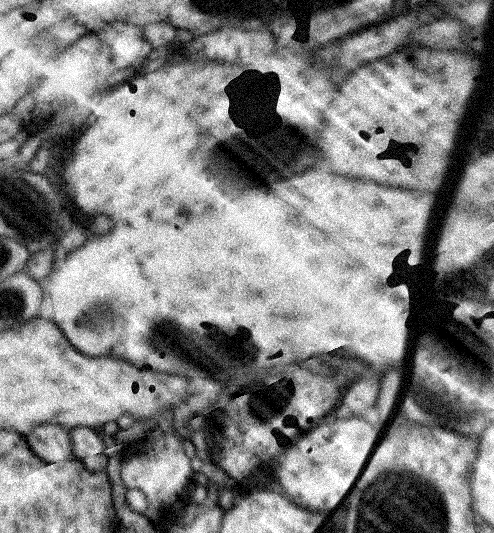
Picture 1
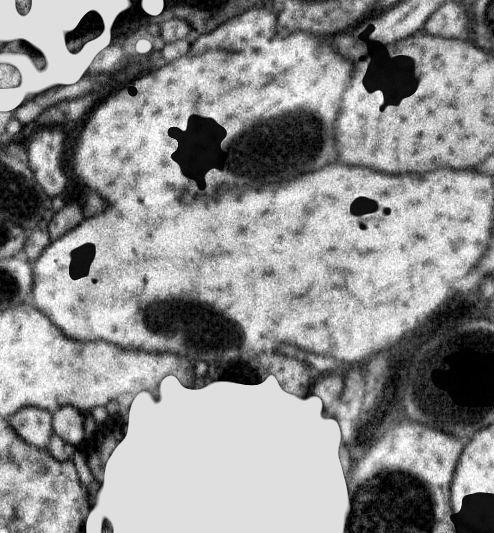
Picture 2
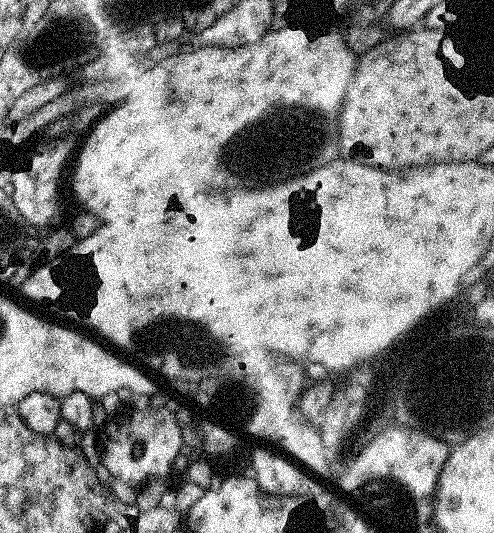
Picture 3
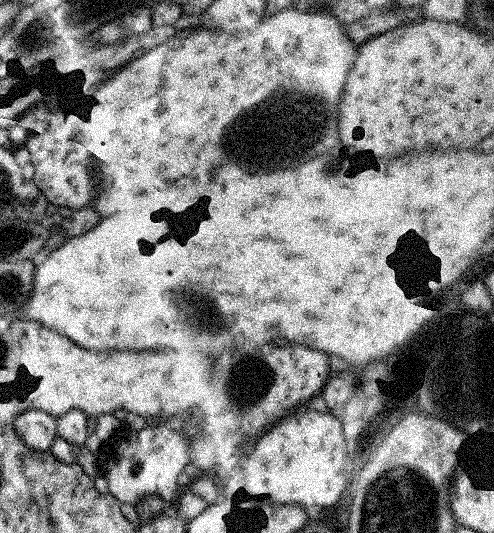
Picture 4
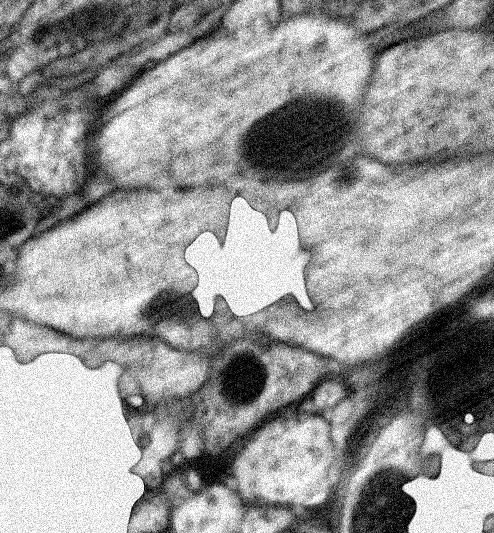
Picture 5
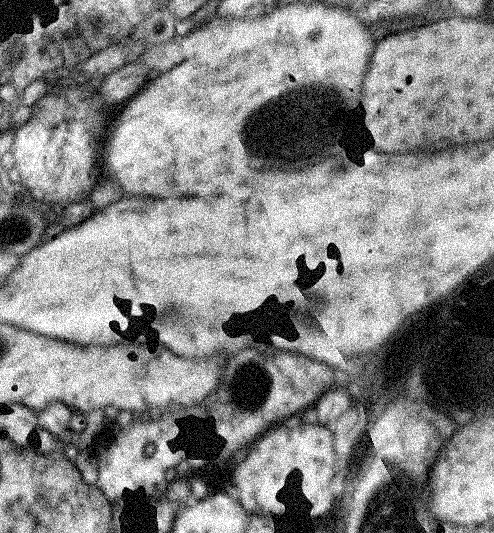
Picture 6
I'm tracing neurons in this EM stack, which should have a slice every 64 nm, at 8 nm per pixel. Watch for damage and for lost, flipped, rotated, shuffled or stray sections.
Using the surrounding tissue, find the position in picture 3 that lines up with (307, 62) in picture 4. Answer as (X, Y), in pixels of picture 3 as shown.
(316, 69)

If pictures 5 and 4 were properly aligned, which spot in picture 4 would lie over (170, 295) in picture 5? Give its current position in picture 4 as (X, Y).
(176, 295)

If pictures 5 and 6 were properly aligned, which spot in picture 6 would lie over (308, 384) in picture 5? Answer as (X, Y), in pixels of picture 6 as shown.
(313, 394)

